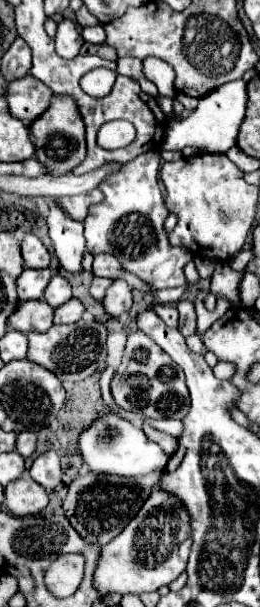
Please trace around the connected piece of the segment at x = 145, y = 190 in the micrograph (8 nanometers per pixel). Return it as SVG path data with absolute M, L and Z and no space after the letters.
M145 151L133 161L125 163L117 173L107 175L99 185L105 199L99 205L91 205L83 221L87 251L91 255L115 255L125 269L133 271L153 291L187 285L183 267L193 259L189 249L173 247L163 231L169 211L159 189L159 167L161 151Z

